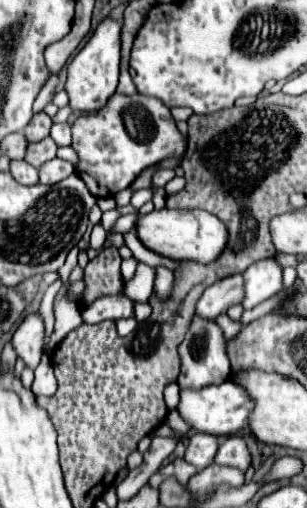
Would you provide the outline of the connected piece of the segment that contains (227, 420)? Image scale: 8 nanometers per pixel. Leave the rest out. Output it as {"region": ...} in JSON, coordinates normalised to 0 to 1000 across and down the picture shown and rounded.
{"region":[[[736,748],[730,756],[664,760],[651,768],[638,768],[638,764],[586,768],[586,791],[580,791],[573,807],[586,811],[593,827],[612,831],[645,850],[671,850],[671,854],[697,854],[697,858],[717,858],[717,854],[756,858],[775,846],[788,846],[795,839],[808,839],[808,815],[821,807],[821,787],[795,772],[795,764],[762,756],[756,748]]]}

